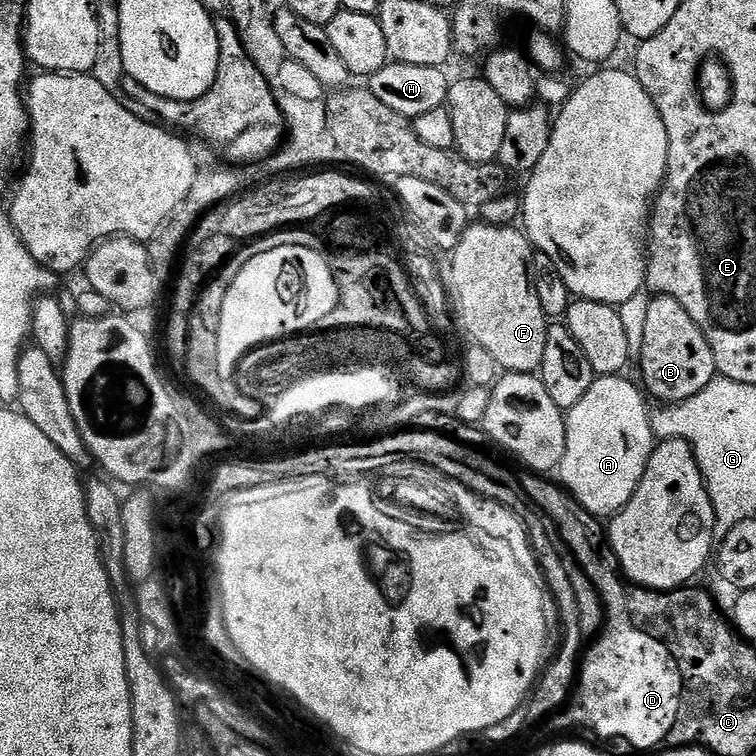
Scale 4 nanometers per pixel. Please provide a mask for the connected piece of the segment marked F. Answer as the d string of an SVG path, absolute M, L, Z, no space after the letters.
M483 222L469 223L467 230L462 234L462 238L458 242L458 246L450 254L453 260L454 268L454 292L458 293L458 298L455 300L454 310L460 314L460 320L458 316L458 324L461 324L466 331L472 335L470 338L472 344L477 344L480 347L485 347L497 360L499 367L504 372L531 372L535 373L539 369L542 362L542 356L546 354L546 340L548 329L550 327L550 318L542 310L542 302L538 298L536 293L536 286L534 283L534 272L528 269L528 263L531 262L532 256L534 257L534 249L531 244L528 243L528 237L519 227L509 226L506 228L499 228L493 224L485 224Z

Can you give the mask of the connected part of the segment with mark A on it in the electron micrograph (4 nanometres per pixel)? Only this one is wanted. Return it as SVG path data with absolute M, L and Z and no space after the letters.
M623 375L593 379L590 390L582 394L575 406L567 409L564 421L566 450L558 469L558 476L564 479L563 487L576 497L586 511L597 518L611 518L623 510L626 502L630 502L638 482L642 482L642 474L650 462L650 454L654 447L649 401L639 387L636 389L630 381L624 379Z

